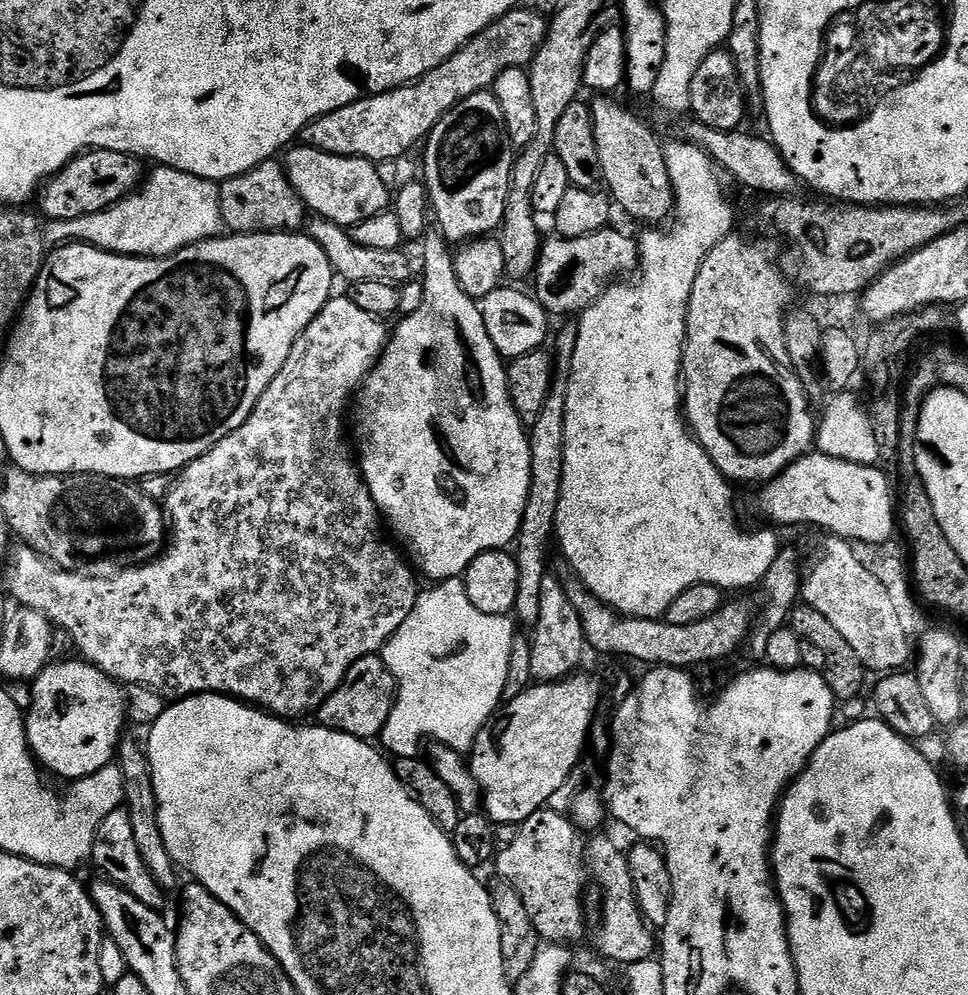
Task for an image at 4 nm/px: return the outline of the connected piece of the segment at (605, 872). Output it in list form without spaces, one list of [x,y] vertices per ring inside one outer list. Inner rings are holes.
[[[596,834],[588,844],[588,864],[604,887],[604,921],[596,932],[596,948],[608,960],[616,964],[631,966],[643,960],[653,959],[658,948],[658,936],[645,920],[636,904],[636,892],[632,889],[632,879],[628,869],[628,858],[619,852],[606,837]]]

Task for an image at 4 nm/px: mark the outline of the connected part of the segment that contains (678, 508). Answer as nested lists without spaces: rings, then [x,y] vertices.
[[[677,138],[673,144],[665,143],[664,157],[666,158],[666,170],[670,170],[674,219],[667,225],[669,228],[665,232],[660,229],[663,227],[652,226],[638,236],[640,263],[638,271],[632,278],[636,280],[629,279],[627,282],[613,283],[612,287],[606,289],[589,308],[584,309],[578,316],[576,324],[578,346],[574,346],[572,372],[568,376],[568,393],[566,394],[566,450],[564,451],[562,494],[558,502],[554,533],[558,541],[558,548],[560,544],[569,566],[576,571],[573,573],[601,602],[610,605],[622,616],[637,616],[643,620],[659,620],[667,617],[670,602],[674,602],[674,598],[678,598],[682,590],[690,590],[690,586],[713,584],[722,590],[752,588],[755,584],[757,587],[770,570],[770,566],[774,566],[774,558],[778,558],[782,547],[782,541],[776,537],[775,527],[767,526],[768,528],[760,528],[757,532],[747,532],[746,529],[736,525],[736,504],[732,501],[733,485],[718,470],[718,466],[714,466],[710,454],[706,454],[706,450],[692,435],[682,411],[682,369],[684,367],[684,340],[688,336],[690,290],[694,290],[694,278],[698,278],[698,270],[706,254],[714,250],[718,242],[733,235],[734,228],[732,228],[732,204],[727,200],[728,192],[724,189],[725,177],[717,164],[697,144],[690,144],[683,138]]]

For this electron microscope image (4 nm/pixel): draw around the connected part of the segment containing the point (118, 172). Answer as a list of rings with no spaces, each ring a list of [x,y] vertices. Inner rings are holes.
[[[93,148],[74,157],[69,164],[44,181],[38,192],[40,208],[49,221],[86,218],[104,212],[113,204],[131,196],[146,179],[145,161],[139,156],[122,154],[118,150]]]

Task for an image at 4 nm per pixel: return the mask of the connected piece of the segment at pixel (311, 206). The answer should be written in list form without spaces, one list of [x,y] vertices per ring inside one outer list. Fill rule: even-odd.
[[[307,146],[296,147],[287,149],[282,163],[290,186],[294,186],[309,213],[351,230],[374,218],[379,212],[389,211],[390,189],[386,182],[382,182],[382,178],[378,178],[378,170],[373,161],[357,156],[326,154],[322,150]]]

